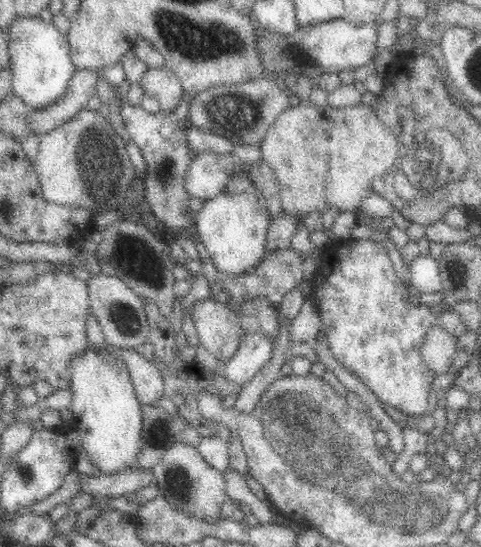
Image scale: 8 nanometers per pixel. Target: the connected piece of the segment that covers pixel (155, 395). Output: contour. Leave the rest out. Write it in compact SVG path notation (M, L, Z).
M104 345L105 350L121 359L129 369L133 389L141 408L160 408L160 400L164 399L165 390L157 365L145 359L137 350L125 350Z

